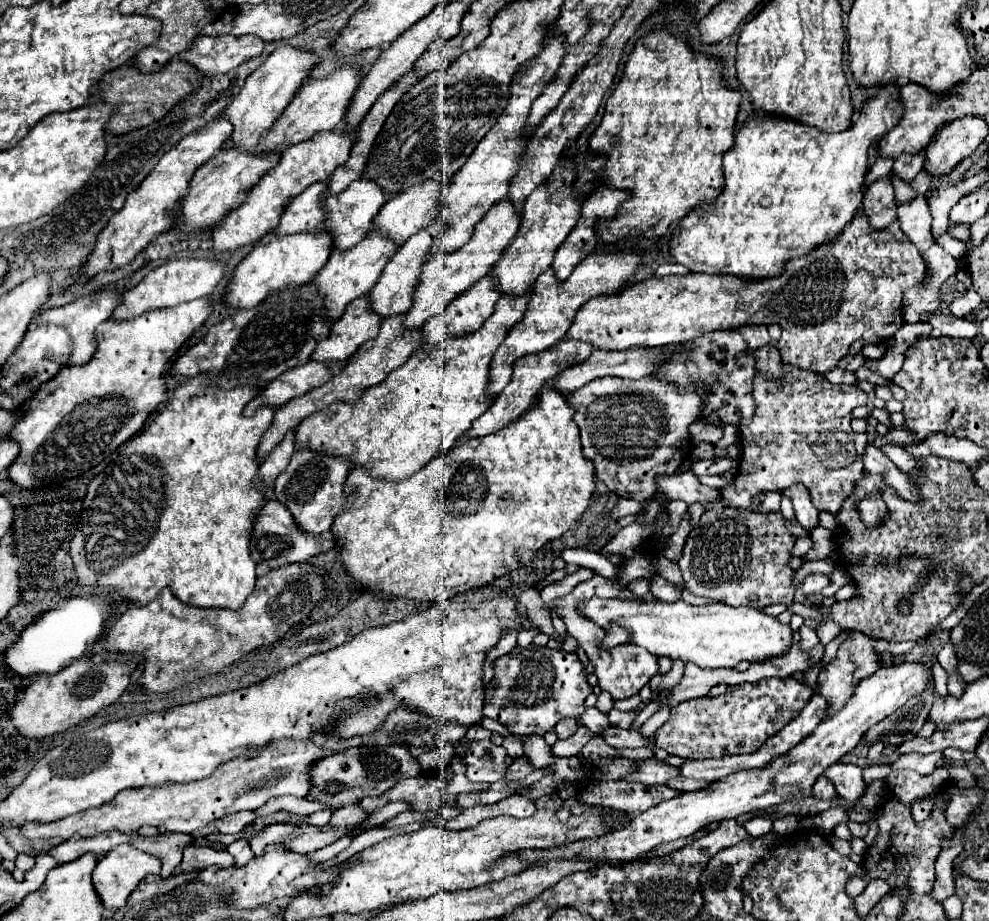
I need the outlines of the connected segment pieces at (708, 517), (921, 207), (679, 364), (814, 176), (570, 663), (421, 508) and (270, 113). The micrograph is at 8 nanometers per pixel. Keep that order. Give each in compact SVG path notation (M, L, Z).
M724 507L720 513L714 509L706 509L700 517L698 525L690 531L682 559L680 571L684 577L684 589L692 595L706 597L712 601L722 601L732 607L752 607L762 609L766 605L784 603L790 605L794 599L794 589L790 585L794 571L790 569L788 561L792 557L794 537L784 527L784 517L780 511L776 513L756 513L748 509L732 509Z
M916 195L916 199L898 203L898 219L902 231L910 237L910 241L918 247L920 253L928 251L934 245L930 227L932 227L932 217L926 205L924 195Z
M738 329L712 331L686 341L680 351L672 353L672 357L662 361L656 367L656 371L650 375L660 381L678 383L682 387L692 383L708 385L708 391L702 395L704 399L702 419L712 425L718 425L718 427L724 427L728 423L738 425L742 419L750 419L756 413L756 401L752 397L756 359L754 359L754 351L746 345Z
M888 85L880 87L876 91L876 97L872 97L868 103L864 103L864 107L858 113L856 123L852 123L848 129L840 131L840 133L824 133L816 127L798 123L798 121L788 121L788 117L780 117L780 115L768 115L768 113L760 113L756 117L750 117L744 121L744 125L736 131L736 139L734 145L724 153L724 187L720 191L720 195L714 199L714 203L702 203L698 207L694 207L692 213L688 213L676 227L672 233L672 241L670 241L670 253L674 255L676 263L682 263L684 267L688 267L690 271L696 273L730 273L730 275L740 275L746 279L764 279L764 277L776 277L782 273L782 267L788 259L800 257L810 253L810 249L814 249L816 245L822 245L824 241L830 241L832 235L840 233L840 229L844 229L844 225L854 217L854 213L860 209L862 205L862 183L868 171L868 149L872 143L876 143L878 139L882 139L892 125L896 125L896 121L900 121L900 117L904 115L904 105L900 99L892 99Z
M516 645L512 653L500 657L494 661L494 679L484 685L486 693L486 705L484 715L500 721L510 733L514 735L544 735L548 729L554 729L554 725L564 717L580 717L586 709L584 701L592 693L592 687L586 681L584 665L574 653L566 653L564 649L550 649L544 651L532 649L532 647L520 647Z
M544 385L540 393L536 395L534 403L526 413L522 413L518 419L510 421L504 429L484 435L484 437L474 437L470 441L464 441L462 445L452 447L440 457L430 459L420 471L416 471L412 477L404 481L386 481L370 475L366 467L354 467L348 475L348 489L354 487L358 491L358 497L354 499L352 507L336 517L332 523L332 533L342 547L340 559L346 567L346 571L364 587L384 595L384 597L410 597L410 599L434 599L434 601L444 601L450 599L458 593L484 587L490 581L510 573L512 569L518 569L522 565L528 565L534 557L534 553L548 541L560 537L564 531L574 529L582 517L582 513L588 509L588 499L594 491L594 465L582 455L582 445L580 445L580 435L578 435L578 425L574 423L572 415L574 411L570 409L570 401L562 391L556 391L550 385Z
M282 45L276 51L272 51L266 57L266 61L254 73L248 75L242 91L224 109L224 115L232 119L232 125L234 125L234 133L232 133L234 145L240 145L240 149L244 151L252 151L256 143L260 141L262 133L272 129L274 121L282 115L282 111L294 99L296 91L308 79L316 63L318 63L318 53L312 49L298 49L294 45Z

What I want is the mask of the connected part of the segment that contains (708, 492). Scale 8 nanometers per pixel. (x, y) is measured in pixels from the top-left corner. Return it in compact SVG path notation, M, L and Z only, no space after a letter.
M678 471L672 475L660 475L656 479L656 493L664 495L666 499L682 499L690 503L702 503L710 507L720 499L718 489L710 489L702 485L690 471Z

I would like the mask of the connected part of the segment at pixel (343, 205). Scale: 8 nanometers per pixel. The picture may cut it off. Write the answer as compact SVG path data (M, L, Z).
M372 179L352 181L342 193L328 195L324 199L324 209L328 211L328 219L326 219L324 227L332 233L334 247L336 249L348 249L356 241L362 241L374 229L374 219L376 219L376 215L384 203L386 203L386 195L382 191L382 187Z

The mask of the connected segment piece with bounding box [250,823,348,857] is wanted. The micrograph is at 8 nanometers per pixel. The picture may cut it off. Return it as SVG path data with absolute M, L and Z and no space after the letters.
M274 823L274 825L268 825L258 837L254 837L250 841L250 847L256 857L264 855L266 847L270 845L282 845L284 849L294 853L310 853L334 843L344 833L348 833L348 829L328 829L328 825L298 827L298 825Z

